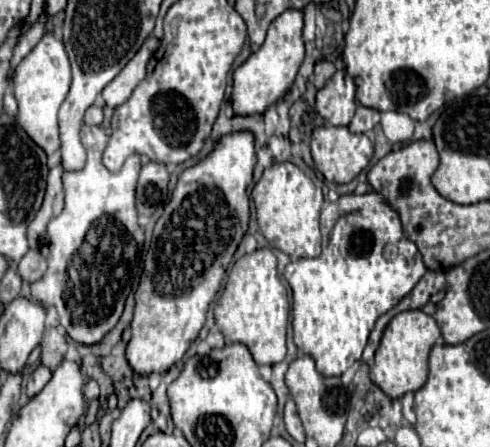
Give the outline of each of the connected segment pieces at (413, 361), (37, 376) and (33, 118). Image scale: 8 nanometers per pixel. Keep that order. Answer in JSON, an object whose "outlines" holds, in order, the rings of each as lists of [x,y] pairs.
{"outlines":[[[[406,310],[396,314],[384,328],[374,366],[370,368],[370,380],[390,398],[400,398],[406,392],[420,390],[428,378],[428,352],[438,336],[440,328],[436,320],[422,310]]],[[[40,364],[34,372],[32,372],[32,376],[30,376],[30,380],[28,380],[28,386],[26,386],[26,392],[28,392],[28,396],[32,398],[34,394],[38,394],[44,386],[46,386],[46,382],[52,378],[52,372],[44,366],[44,364]]],[[[46,32],[42,40],[32,48],[32,52],[16,66],[12,86],[18,102],[16,120],[24,128],[24,132],[50,156],[60,148],[58,136],[58,108],[64,102],[70,90],[72,74],[68,54],[64,50],[62,40],[58,40],[52,32]]]]}

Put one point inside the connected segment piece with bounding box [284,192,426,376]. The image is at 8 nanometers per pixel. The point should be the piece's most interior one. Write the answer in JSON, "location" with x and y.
{"location":[369,266]}

